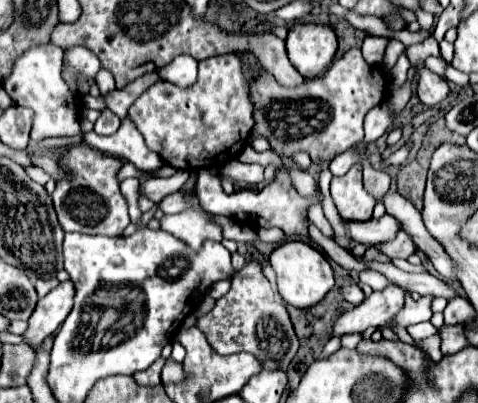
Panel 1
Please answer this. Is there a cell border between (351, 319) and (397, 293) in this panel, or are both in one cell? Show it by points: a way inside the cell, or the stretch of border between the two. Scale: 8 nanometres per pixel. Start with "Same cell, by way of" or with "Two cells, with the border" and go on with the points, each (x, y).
Same cell, by way of (392, 310)

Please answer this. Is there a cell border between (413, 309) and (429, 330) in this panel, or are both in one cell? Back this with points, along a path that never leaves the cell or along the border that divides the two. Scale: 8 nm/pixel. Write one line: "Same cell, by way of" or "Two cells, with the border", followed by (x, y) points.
Two cells, with the border (406, 329), (409, 326), (416, 325), (418, 323), (430, 321)

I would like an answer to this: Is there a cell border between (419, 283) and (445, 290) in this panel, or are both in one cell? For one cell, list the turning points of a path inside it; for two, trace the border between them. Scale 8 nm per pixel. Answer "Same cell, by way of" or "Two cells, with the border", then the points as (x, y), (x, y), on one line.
Same cell, by way of (431, 284)

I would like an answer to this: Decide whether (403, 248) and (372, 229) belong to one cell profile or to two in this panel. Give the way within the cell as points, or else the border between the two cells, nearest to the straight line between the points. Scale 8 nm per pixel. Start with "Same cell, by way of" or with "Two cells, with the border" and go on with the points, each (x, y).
Two cells, with the border (375, 245), (381, 244), (383, 241), (393, 240), (395, 238), (395, 233), (398, 233), (399, 229)

